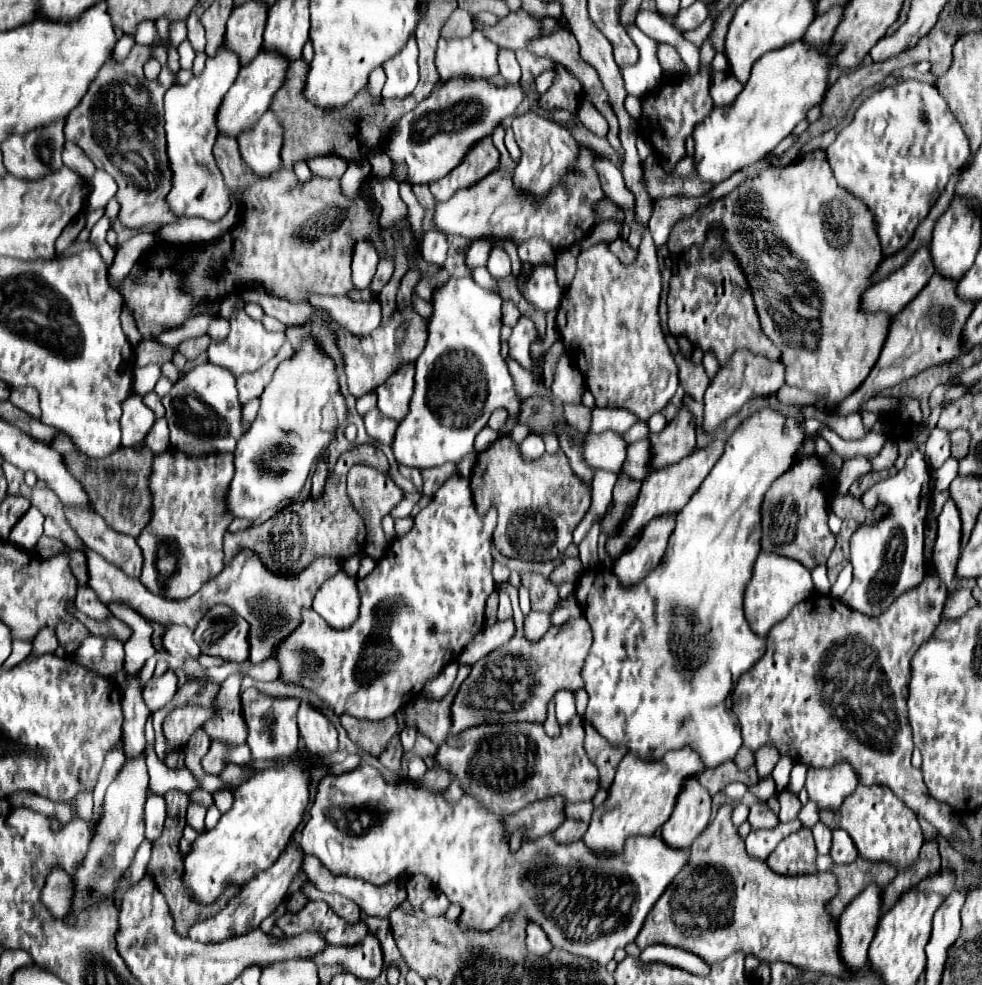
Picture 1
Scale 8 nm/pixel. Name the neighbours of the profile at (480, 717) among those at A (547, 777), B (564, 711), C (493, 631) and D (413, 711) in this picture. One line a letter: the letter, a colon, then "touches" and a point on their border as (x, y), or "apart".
A: touches (497, 723)
B: touches (563, 690)
C: touches (484, 656)
D: touches (454, 701)

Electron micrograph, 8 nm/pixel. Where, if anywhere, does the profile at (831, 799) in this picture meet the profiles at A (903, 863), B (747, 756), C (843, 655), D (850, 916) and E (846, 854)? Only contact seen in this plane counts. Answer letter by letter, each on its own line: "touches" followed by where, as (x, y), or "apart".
A: touches (841, 801)
B: apart
C: touches (836, 764)
D: apart
E: apart

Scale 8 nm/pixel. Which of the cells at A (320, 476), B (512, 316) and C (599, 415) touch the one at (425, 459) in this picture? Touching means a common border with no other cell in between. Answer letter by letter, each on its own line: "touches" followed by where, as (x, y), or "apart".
A: apart
B: touches (501, 312)
C: apart

